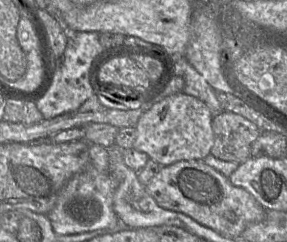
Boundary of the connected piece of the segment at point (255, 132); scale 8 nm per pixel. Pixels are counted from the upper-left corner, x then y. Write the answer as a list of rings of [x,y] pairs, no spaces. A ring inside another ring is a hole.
[[[229,111],[213,117],[212,128],[215,141],[211,154],[236,163],[243,163],[250,157],[251,145],[261,134],[256,124]]]

